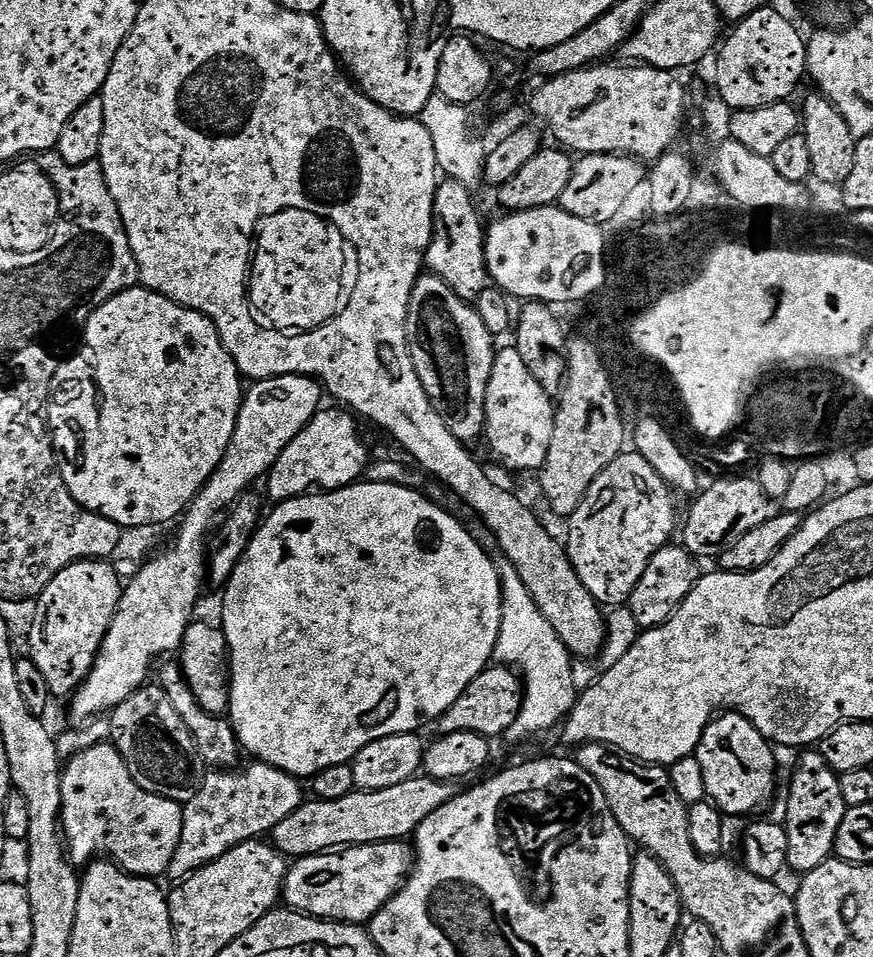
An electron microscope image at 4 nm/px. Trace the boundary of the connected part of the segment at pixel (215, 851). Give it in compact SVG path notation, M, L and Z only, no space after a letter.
M252 762L241 772L236 770L212 770L208 776L208 788L200 788L196 796L188 800L184 808L184 836L200 849L193 854L193 865L207 864L227 852L236 844L267 833L276 823L305 803L300 793L301 781L288 776L282 770L268 764Z

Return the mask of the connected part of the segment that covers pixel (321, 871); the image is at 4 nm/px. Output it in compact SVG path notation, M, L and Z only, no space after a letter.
M400 842L354 844L351 848L320 852L317 856L302 856L284 876L284 900L289 909L314 916L317 920L335 920L358 926L371 921L389 898L396 895L410 868L410 852Z

